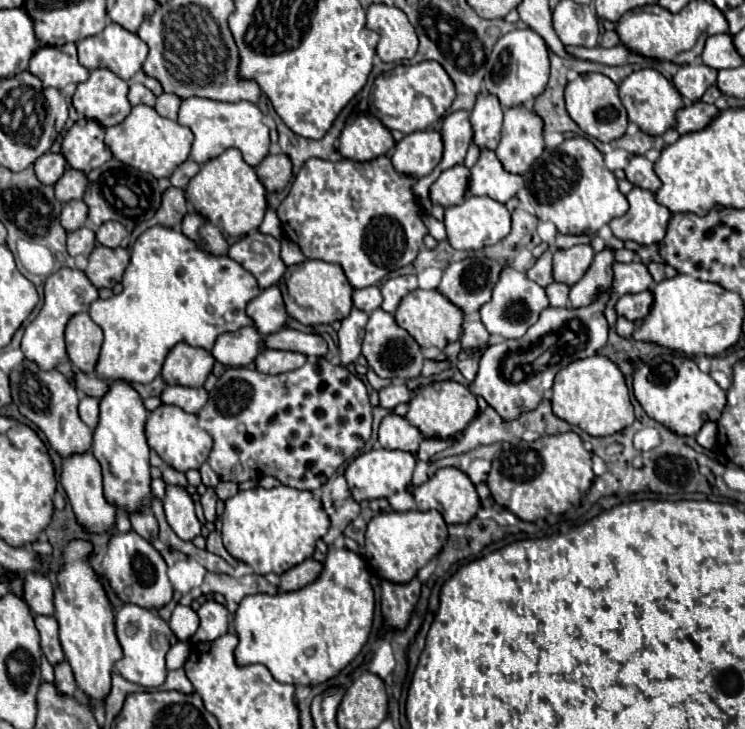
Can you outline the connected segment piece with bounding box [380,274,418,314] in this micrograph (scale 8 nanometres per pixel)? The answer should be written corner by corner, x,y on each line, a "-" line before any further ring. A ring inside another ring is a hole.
408,274
408,276
398,276
398,278
390,278
386,280
380,290
382,290
382,296
384,296
384,302
382,302
382,310
394,314
394,310
398,308
400,300
418,288
418,278
414,274

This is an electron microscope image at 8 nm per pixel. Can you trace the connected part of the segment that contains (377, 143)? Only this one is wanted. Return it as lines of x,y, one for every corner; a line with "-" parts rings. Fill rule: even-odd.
358,114
346,120
340,134
340,154
354,162
368,162
394,148
390,130
372,114

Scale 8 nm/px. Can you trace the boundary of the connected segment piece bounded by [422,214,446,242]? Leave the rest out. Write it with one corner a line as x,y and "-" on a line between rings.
422,214
424,218
424,224
428,226
428,232
430,236
434,236
438,242
446,242
446,226
438,220
434,220
430,214

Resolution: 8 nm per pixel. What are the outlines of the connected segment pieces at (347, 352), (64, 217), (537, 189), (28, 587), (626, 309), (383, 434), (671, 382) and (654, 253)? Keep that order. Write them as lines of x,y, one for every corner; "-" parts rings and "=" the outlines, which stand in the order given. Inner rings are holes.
352,308
352,312
342,320
342,326
338,330
338,358
342,368
358,360
366,322
368,322
368,314
358,308
=
70,200
62,206
62,214
60,214
60,224
64,226
66,232
78,230
80,226
84,226
88,218
88,208
84,200
=
570,138
554,150
544,150
524,178
534,214
540,220
552,222
560,234
598,232
628,208
626,196
618,190
616,176
604,166
602,154
588,138
=
30,572
24,576
24,600
34,614
54,614
54,590
46,574
=
644,290
638,294
626,294
616,302
616,314
632,322
644,320
650,314
650,304
654,304
652,290
=
390,412
380,422
378,440
388,450
404,450
404,452
416,454
420,442
424,440
424,436
406,418
=
662,352
636,368
632,386
644,412
680,436
698,434
706,422
716,422
726,406
726,392
710,378
710,374
700,372
690,356
672,352
=
652,244
652,246
642,246
638,252
636,252
638,256
640,256
640,260
642,262
662,262
660,260
660,256
658,256
658,244

